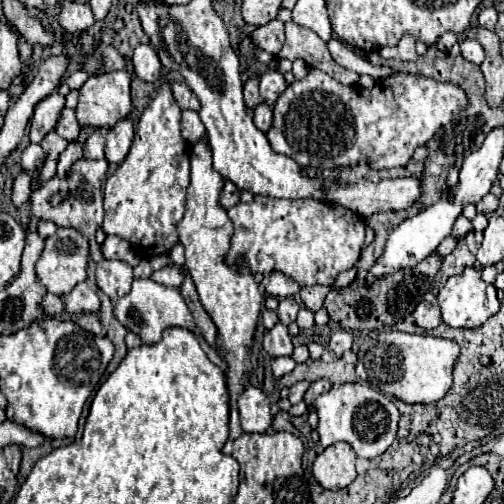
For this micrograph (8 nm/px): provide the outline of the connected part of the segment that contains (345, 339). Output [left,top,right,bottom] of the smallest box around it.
[328,330,352,356]

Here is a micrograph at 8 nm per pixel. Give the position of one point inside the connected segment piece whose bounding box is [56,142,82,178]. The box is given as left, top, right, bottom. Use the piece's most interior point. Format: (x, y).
(74, 152)

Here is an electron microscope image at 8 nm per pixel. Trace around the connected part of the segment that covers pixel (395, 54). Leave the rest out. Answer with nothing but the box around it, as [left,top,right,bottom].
[382,36,418,60]

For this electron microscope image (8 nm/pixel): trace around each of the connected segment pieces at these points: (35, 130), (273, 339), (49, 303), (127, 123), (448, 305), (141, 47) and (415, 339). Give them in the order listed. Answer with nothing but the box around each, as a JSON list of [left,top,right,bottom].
[[30,92,64,144],[264,324,292,358],[40,294,62,316],[106,116,134,164],[438,266,500,328],[134,44,162,82],[356,332,460,404]]

